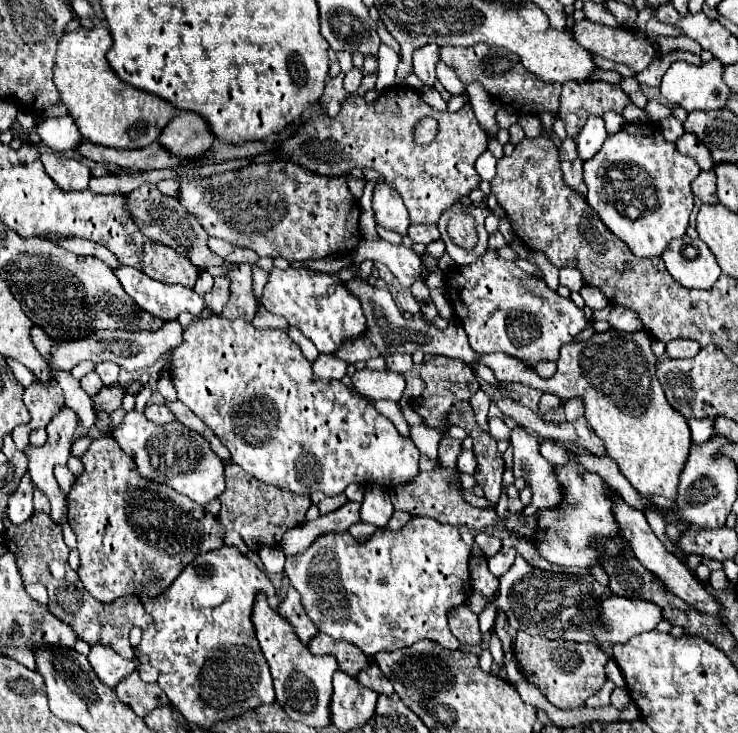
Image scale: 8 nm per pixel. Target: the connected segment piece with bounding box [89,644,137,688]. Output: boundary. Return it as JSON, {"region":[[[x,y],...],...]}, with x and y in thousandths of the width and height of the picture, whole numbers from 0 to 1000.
{"region":[[[140,879],[123,881],[121,906],[129,914],[129,920],[134,922],[134,928],[150,939],[156,939],[164,925],[175,922],[186,911],[180,900],[164,898],[156,887],[150,887]]]}

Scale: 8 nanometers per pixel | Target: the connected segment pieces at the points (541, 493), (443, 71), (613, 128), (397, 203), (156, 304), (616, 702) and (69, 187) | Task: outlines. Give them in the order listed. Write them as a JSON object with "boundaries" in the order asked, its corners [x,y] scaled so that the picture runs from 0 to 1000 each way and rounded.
{"boundaries":[[[[701,578],[692,587],[692,608],[698,614],[695,647],[698,652],[709,652],[722,671],[722,679],[717,690],[711,690],[709,701],[720,704],[736,693],[752,693],[752,688],[763,682],[763,674],[757,671],[757,660],[752,660],[752,636],[730,617],[728,595]]],[[[592,85],[591,101],[592,106],[598,109],[598,115],[603,117],[606,126],[611,126],[611,128],[625,128],[625,126],[630,126],[630,115],[622,112],[619,101],[617,101],[603,85]]],[[[822,153],[817,158],[817,164],[820,164],[820,175],[822,175],[825,183],[836,183],[850,172],[850,164],[841,156],[833,156],[833,153]]],[[[514,248],[508,254],[505,286],[508,286],[511,303],[519,311],[533,314],[538,319],[551,319],[551,311],[557,306],[554,295],[551,295],[551,284],[549,284],[543,267],[538,265],[538,259],[524,254],[522,248]]],[[[161,363],[156,366],[156,377],[161,379],[167,396],[178,404],[178,409],[194,420],[196,426],[202,426],[205,431],[221,437],[221,439],[229,439],[229,437],[240,437],[240,431],[245,426],[259,426],[259,428],[272,428],[278,415],[275,415],[275,404],[267,401],[262,393],[251,393],[251,390],[243,390],[243,387],[221,387],[221,385],[213,385],[207,379],[202,379],[196,371],[180,366],[180,363]]],[[[833,939],[833,941],[828,944],[828,960],[831,960],[833,966],[844,966],[844,963],[850,963],[852,958],[855,958],[855,950],[850,947],[847,939]]],[[[77,207],[56,210],[56,221],[61,226],[61,235],[88,262],[112,262],[112,259],[118,259],[118,248],[123,243],[118,224],[112,224],[102,216],[91,216],[85,210],[77,210]]]]}

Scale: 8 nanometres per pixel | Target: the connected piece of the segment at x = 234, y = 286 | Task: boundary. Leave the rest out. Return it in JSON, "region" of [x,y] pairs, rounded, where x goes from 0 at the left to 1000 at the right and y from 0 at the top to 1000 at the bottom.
{"region":[[[313,360],[308,379],[313,382],[313,407],[310,407],[308,417],[302,420],[299,431],[305,431],[305,434],[324,431],[324,434],[340,439],[348,426],[346,404],[340,396],[340,363],[337,360]]]}

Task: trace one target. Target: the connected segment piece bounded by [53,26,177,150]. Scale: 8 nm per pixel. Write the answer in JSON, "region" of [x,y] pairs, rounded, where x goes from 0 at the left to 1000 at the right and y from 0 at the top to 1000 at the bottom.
{"region":[[[142,35],[123,41],[107,38],[104,44],[85,46],[77,63],[72,112],[93,150],[93,158],[118,191],[148,202],[196,202],[218,186],[240,150],[232,139],[161,109],[142,79],[150,63],[153,52]]]}

